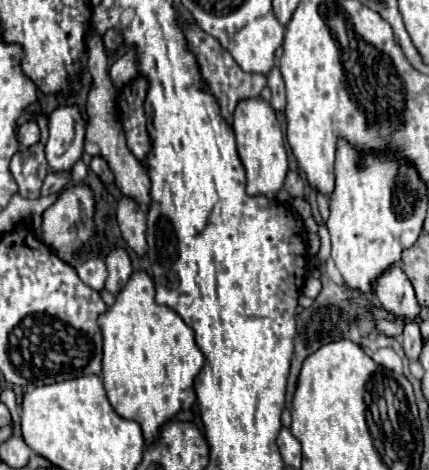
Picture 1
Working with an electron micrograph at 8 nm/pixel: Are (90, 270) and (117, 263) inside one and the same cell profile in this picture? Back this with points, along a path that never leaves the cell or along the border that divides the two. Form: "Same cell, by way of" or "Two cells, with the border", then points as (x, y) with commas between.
Two cells, with the border (102, 256), (105, 260), (106, 266), (108, 267), (108, 279), (105, 283), (105, 289)

